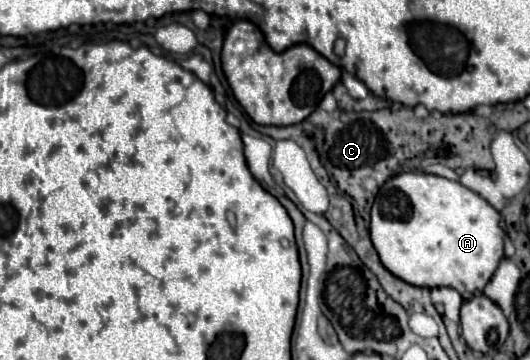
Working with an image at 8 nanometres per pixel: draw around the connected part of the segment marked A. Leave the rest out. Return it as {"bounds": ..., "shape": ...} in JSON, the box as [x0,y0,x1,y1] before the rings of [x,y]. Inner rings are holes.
{"bounds":[371,174,505,298],"shape":[[[397,174],[387,180],[385,202],[379,204],[381,218],[371,218],[371,240],[387,270],[399,280],[419,288],[451,286],[463,298],[471,298],[475,292],[483,292],[485,284],[495,274],[505,252],[505,232],[499,226],[501,214],[477,192],[463,184],[437,176],[437,174]]]}

